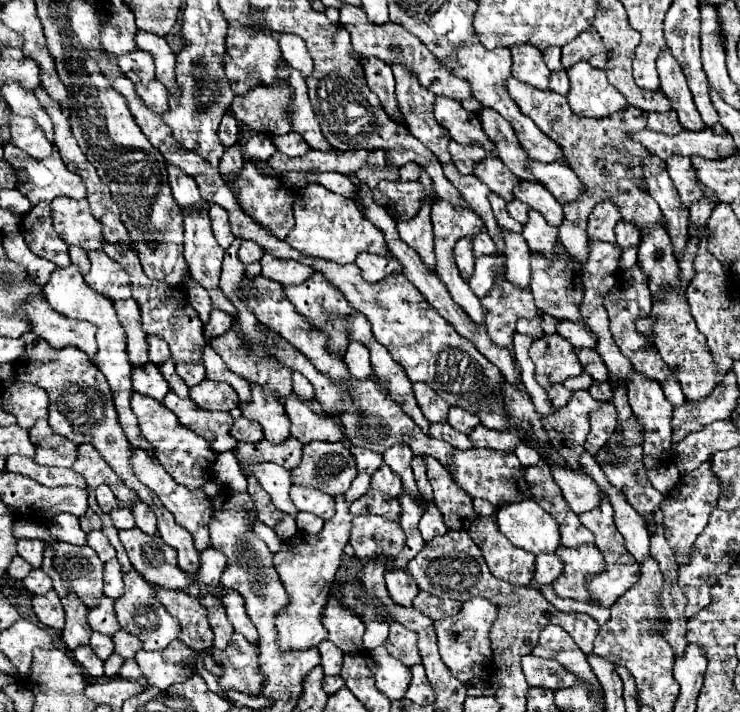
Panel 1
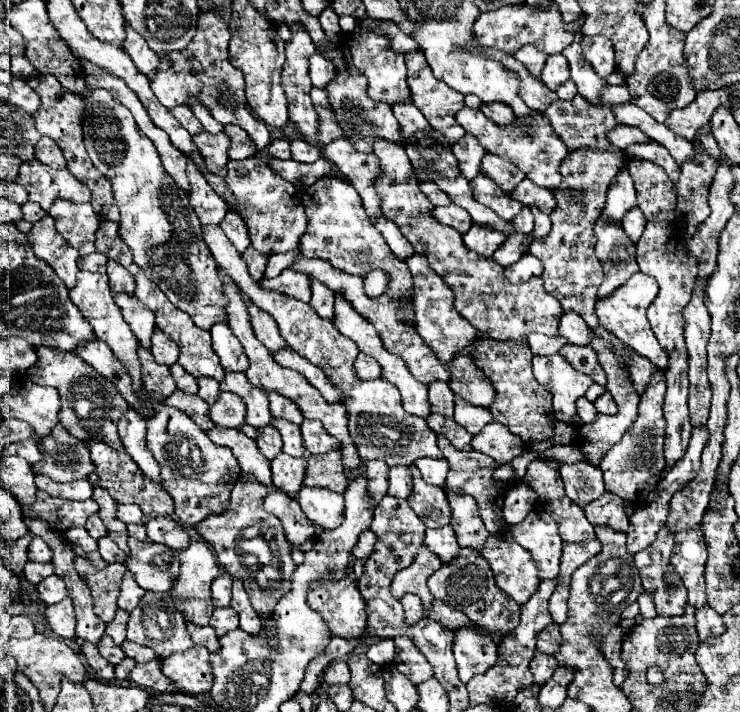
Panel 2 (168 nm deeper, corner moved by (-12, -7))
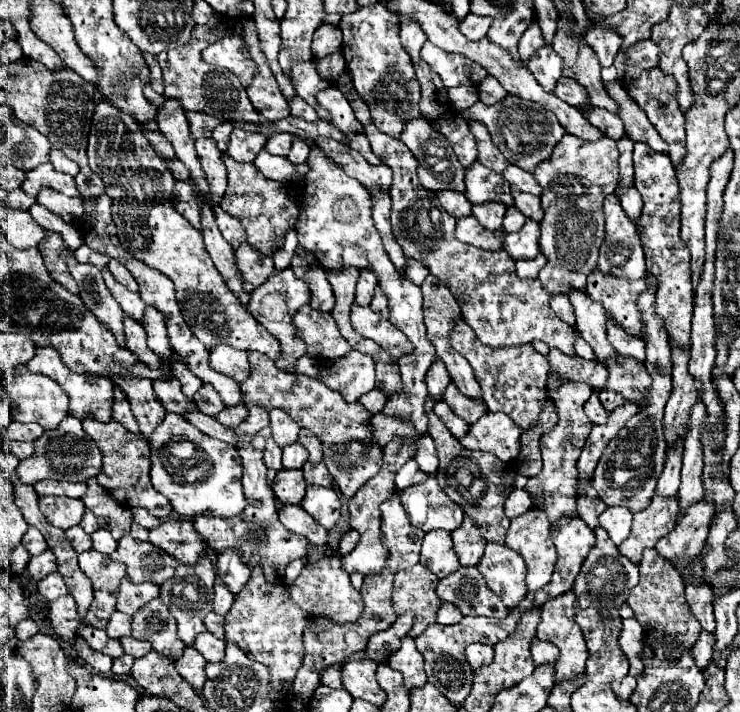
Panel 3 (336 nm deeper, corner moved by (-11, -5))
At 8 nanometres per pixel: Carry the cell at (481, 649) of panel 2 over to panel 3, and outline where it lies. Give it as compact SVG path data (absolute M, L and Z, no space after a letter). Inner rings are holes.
M485 643L467 645L467 661L473 671L477 671L483 665L489 665L493 661L493 647Z

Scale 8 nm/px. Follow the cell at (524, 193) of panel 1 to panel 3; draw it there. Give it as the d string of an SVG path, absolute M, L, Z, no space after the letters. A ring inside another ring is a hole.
M507 165L507 169L501 173L513 187L525 191L525 193L533 193L533 195L541 195L541 187L535 181L535 177L515 165Z

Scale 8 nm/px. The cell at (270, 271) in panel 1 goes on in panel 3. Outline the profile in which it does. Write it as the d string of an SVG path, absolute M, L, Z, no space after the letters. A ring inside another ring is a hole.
M283 269L279 273L273 273L273 277L269 277L259 289L255 289L251 293L251 301L249 301L251 315L281 343L281 355L275 361L277 369L281 369L281 371L287 371L287 373L293 371L295 373L297 359L301 359L303 355L309 355L303 339L297 337L297 329L295 329L295 325L291 321L293 315L295 315L295 311L301 309L307 303L309 303L307 283L303 283L301 279L297 279L291 269Z

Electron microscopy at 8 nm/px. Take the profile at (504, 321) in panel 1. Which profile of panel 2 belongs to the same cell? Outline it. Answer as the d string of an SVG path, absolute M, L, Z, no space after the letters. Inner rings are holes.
M376 139L374 153L380 161L380 177L376 177L374 187L382 199L382 213L398 225L400 233L414 245L414 251L426 255L430 267L452 287L454 307L468 323L496 341L524 341L530 333L558 333L562 307L550 293L546 293L542 277L532 277L530 281L516 285L508 283L502 273L504 267L468 251L456 229L430 217L434 205L420 193L412 163L402 145Z

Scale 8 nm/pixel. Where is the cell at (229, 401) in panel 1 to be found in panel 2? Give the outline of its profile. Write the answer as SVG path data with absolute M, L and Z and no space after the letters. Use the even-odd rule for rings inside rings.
M222 391L220 401L216 401L210 407L210 419L220 427L240 429L240 425L244 423L244 417L246 417L244 401L232 393L226 393L226 391Z

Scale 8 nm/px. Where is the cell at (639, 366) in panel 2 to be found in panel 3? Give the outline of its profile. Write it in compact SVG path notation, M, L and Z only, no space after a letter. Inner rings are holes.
M607 317L607 339L611 341L611 345L615 345L617 353L643 361L645 343L639 341L639 337L631 337L629 333L623 333L623 329L619 329L619 325L615 325L615 321L611 321L611 317Z

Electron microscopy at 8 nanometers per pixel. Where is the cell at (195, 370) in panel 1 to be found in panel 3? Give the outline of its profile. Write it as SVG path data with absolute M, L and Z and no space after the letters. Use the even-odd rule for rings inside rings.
M207 383L195 393L193 401L195 401L197 409L201 413L209 415L209 417L217 417L217 413L223 411L223 407L225 407L223 401L221 401L221 397L219 397L219 393L215 389L211 389L211 385L207 385Z

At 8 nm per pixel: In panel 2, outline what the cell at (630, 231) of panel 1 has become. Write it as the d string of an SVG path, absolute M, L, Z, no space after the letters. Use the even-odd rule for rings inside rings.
M634 207L632 211L628 211L628 215L624 217L622 227L624 227L626 235L632 239L632 243L636 243L640 239L640 235L644 233L644 223L646 223L644 213L638 207Z

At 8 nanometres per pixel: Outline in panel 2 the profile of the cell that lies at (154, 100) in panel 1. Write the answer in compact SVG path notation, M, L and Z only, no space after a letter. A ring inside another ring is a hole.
M176 105L176 107L172 107L172 109L170 109L170 115L172 115L174 119L178 119L178 123L180 123L188 133L192 133L192 135L200 133L202 125L200 125L200 121L192 115L192 111L190 111L188 105Z

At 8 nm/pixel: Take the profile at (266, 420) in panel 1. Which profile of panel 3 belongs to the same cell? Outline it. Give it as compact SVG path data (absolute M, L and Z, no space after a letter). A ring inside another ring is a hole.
M293 443L283 449L285 469L301 469L305 465L305 461L307 461L307 449L303 449L303 445Z

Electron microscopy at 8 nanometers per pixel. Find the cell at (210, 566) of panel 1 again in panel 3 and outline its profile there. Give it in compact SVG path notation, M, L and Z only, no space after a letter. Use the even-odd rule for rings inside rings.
M217 583L215 585L215 601L213 601L213 611L219 613L219 615L227 615L231 605L235 601L235 595L223 585L223 583Z

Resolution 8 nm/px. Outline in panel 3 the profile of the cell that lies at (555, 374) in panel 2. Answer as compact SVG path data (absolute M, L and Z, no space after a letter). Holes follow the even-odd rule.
M549 379L549 395L555 401L559 423L541 435L541 455L543 455L543 471L537 477L531 477L525 485L525 491L531 495L537 509L543 509L549 521L557 521L563 515L577 517L575 511L575 481L577 481L577 459L585 445L587 433L591 431L591 421L583 413L585 401L591 397L591 389L585 383L561 383L557 379Z

